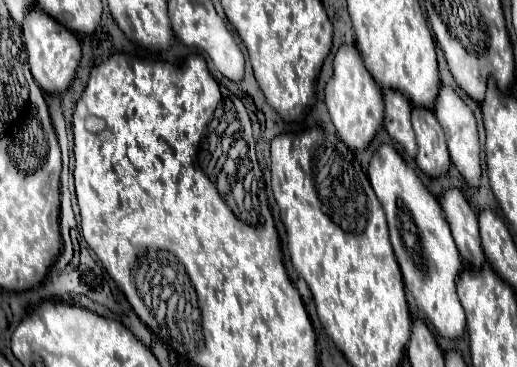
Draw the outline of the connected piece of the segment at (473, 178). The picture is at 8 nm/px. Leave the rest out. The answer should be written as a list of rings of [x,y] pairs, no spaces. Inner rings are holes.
[[[441,86],[433,112],[445,132],[451,162],[459,168],[459,172],[463,174],[463,178],[467,180],[469,186],[479,186],[479,178],[481,178],[481,156],[479,154],[481,154],[481,150],[479,150],[479,138],[477,138],[477,122],[475,122],[471,108],[461,100],[461,96],[451,86]]]

